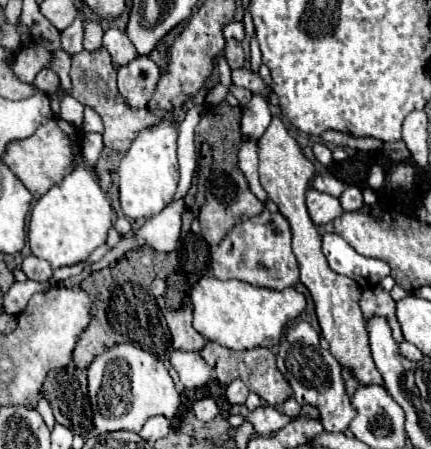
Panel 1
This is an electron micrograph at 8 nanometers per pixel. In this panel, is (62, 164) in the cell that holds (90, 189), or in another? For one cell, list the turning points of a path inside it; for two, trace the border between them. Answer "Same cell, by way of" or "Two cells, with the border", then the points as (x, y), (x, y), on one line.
Two cells, with the border (50, 190), (50, 188), (61, 184), (62, 180), (65, 180), (65, 177), (74, 172), (82, 163), (83, 152), (81, 144)

